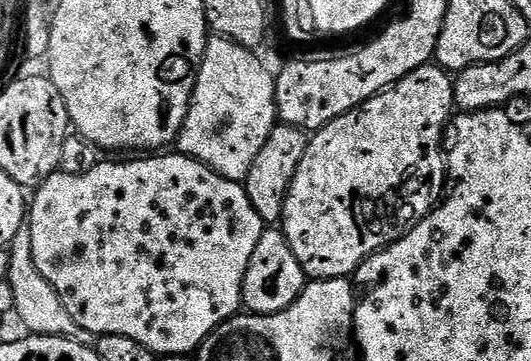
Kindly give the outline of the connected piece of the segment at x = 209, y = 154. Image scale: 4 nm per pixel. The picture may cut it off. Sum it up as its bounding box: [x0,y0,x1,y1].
[178,35,276,182]

